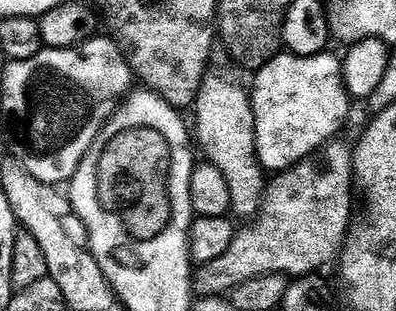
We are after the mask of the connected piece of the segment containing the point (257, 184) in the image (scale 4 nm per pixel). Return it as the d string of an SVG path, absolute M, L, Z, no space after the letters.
M218 53L215 54L210 61L209 69L201 81L201 86L198 89L198 97L194 104L194 112L196 111L196 115L194 117L194 123L192 121L192 133L193 136L196 138L196 145L197 148L200 150L202 148L202 153L207 162L211 165L215 165L216 167L220 167L220 171L224 175L224 179L228 179L228 191L232 194L232 210L235 214L239 213L240 216L246 217L242 219L250 219L253 218L254 214L258 211L258 206L262 204L262 197L266 194L266 186L268 184L268 177L267 174L264 172L262 165L258 161L258 148L256 147L256 131L254 130L254 119L255 119L255 111L254 111L254 104L253 104L253 96L251 90L248 88L248 83L246 80L243 80L245 74L243 72L237 71L236 73L234 70L230 69L228 65L231 65L232 59L229 54L226 53Z

